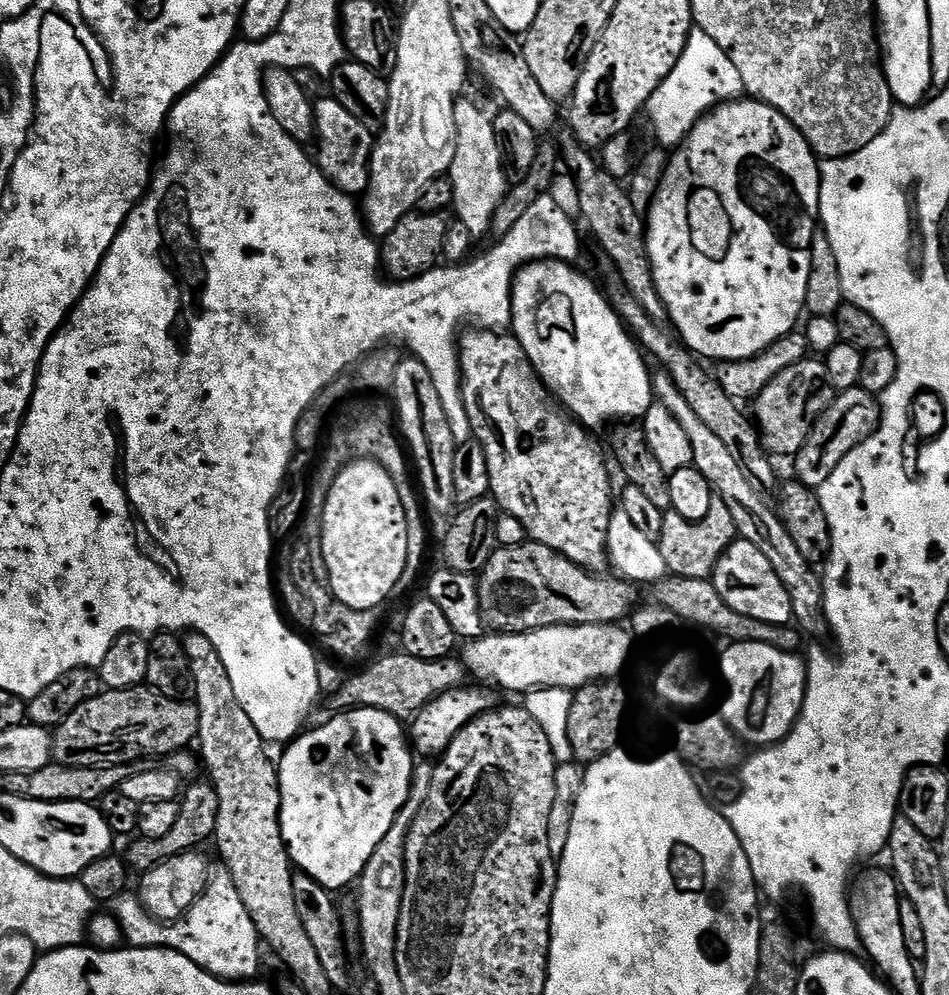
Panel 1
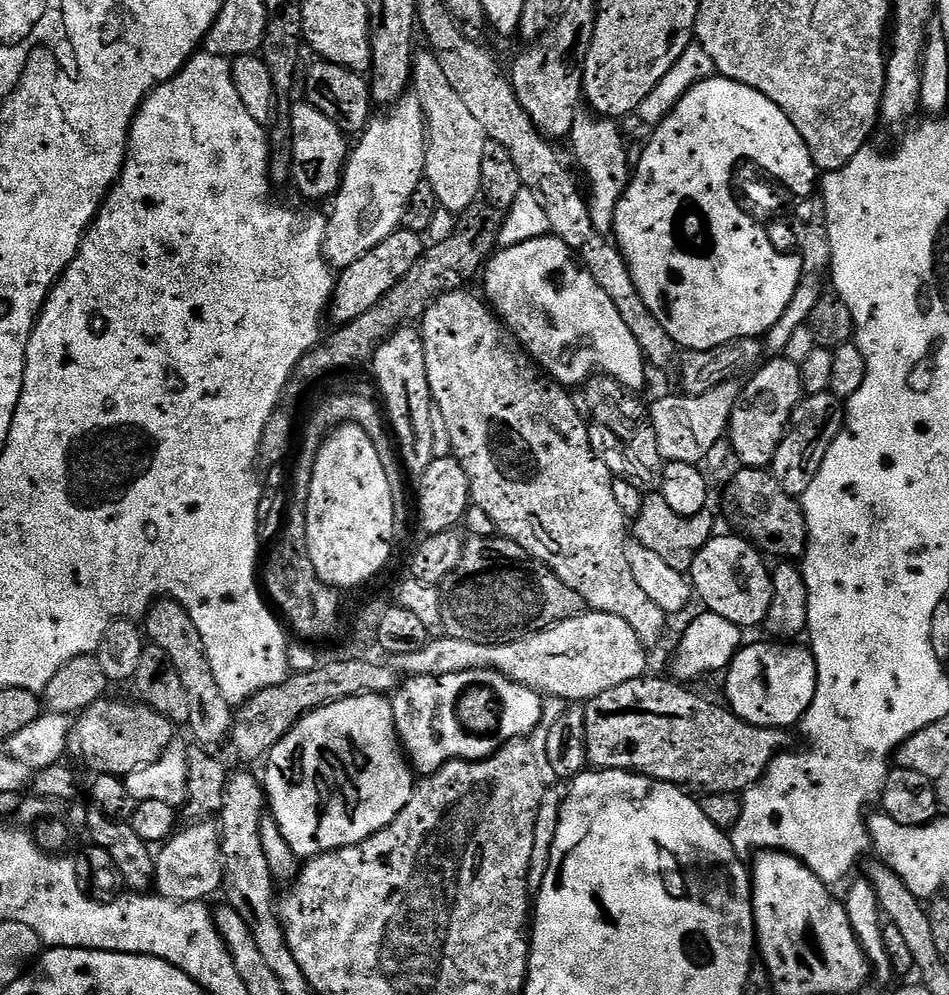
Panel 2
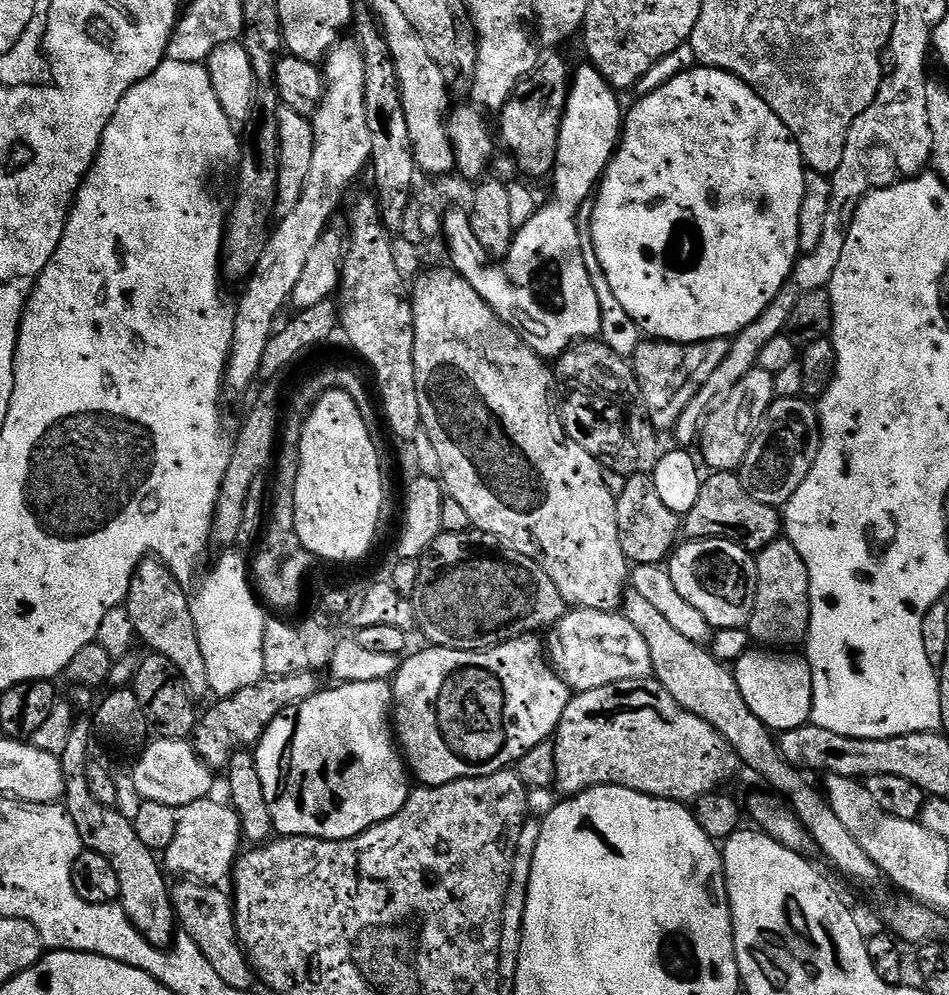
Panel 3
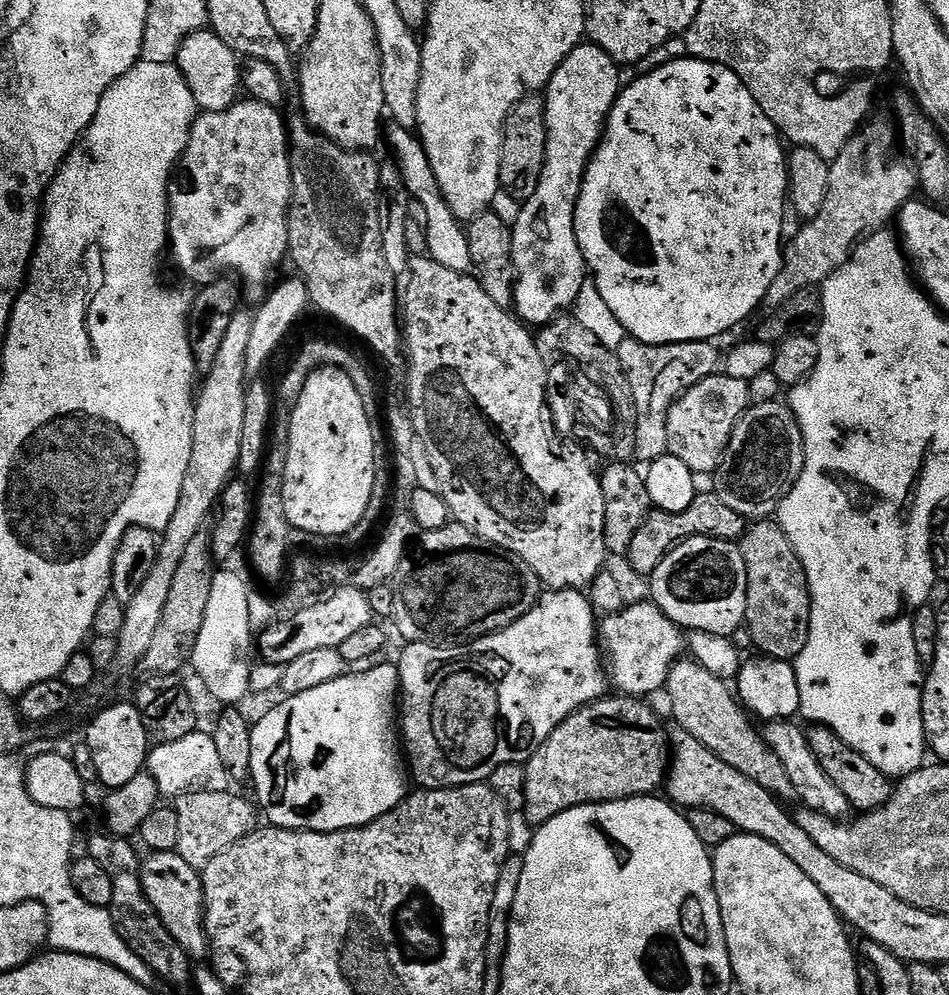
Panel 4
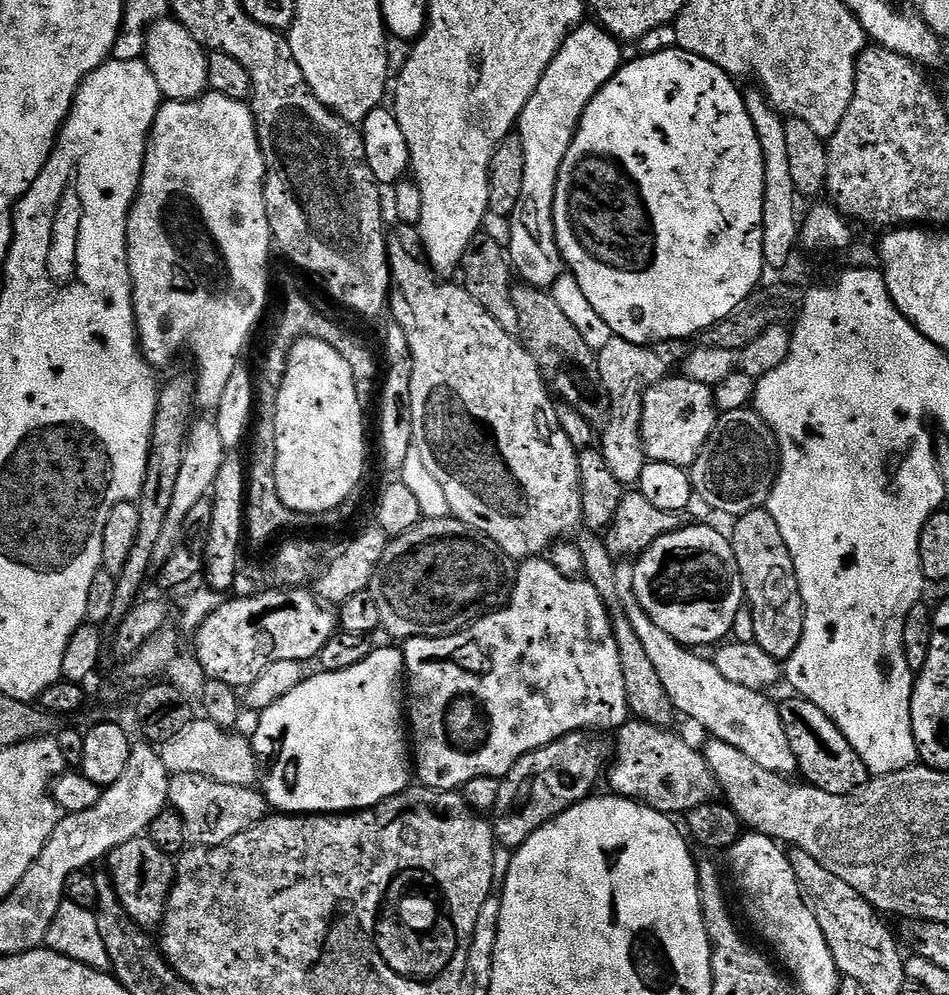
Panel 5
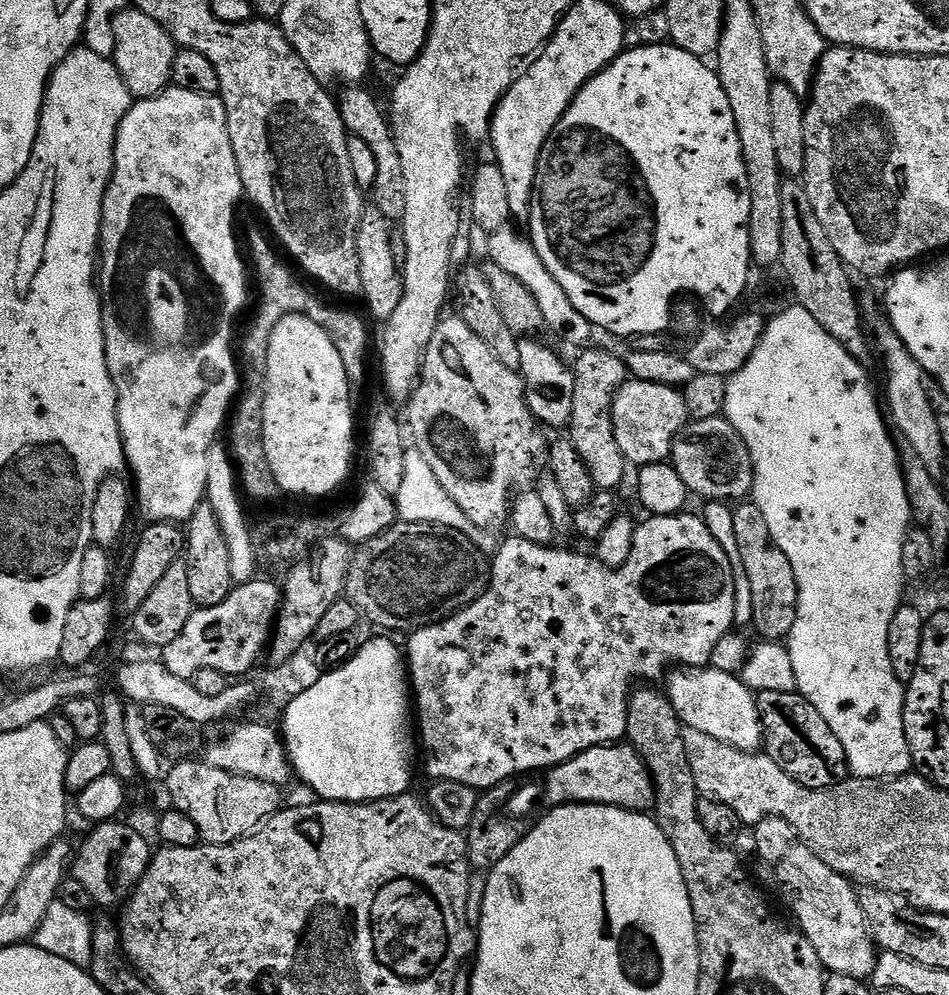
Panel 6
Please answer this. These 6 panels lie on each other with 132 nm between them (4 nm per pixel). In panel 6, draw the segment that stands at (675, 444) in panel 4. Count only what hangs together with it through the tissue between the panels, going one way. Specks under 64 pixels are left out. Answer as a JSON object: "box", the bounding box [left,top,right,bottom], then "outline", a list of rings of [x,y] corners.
{"box":[612,378,690,466],"outline":[[[629,378],[624,385],[616,391],[612,400],[612,425],[614,426],[614,438],[618,442],[618,450],[622,450],[625,461],[629,465],[643,466],[645,464],[663,464],[672,455],[672,443],[675,442],[678,433],[687,428],[690,417],[686,410],[681,391],[658,382]]]}

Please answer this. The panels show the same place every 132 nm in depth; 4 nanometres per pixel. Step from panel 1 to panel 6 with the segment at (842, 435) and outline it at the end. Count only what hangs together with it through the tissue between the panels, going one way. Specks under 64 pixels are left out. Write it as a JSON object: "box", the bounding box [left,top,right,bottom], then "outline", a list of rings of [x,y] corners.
{"box":[670,416,752,502],"outline":[[[720,416],[692,420],[683,428],[672,443],[670,463],[693,497],[705,496],[703,499],[708,502],[740,502],[752,491],[752,459],[748,447],[738,430]]]}

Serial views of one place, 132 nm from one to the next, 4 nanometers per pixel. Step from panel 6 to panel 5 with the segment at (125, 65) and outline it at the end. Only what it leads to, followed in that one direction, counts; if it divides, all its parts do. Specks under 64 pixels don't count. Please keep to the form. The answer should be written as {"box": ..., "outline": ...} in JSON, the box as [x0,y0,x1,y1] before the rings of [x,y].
{"box":[142,18,209,100],"outline":[[[165,18],[148,30],[142,57],[160,87],[164,100],[197,100],[209,91],[208,52],[175,18]]]}

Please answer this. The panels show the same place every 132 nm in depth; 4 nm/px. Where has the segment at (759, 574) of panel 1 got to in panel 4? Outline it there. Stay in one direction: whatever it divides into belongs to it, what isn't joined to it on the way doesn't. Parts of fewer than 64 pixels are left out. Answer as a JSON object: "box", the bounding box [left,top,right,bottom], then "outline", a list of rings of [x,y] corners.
{"box":[650,536,746,638],"outline":[[[695,536],[682,541],[662,558],[658,570],[652,572],[650,583],[651,603],[660,608],[663,619],[673,620],[677,629],[730,638],[739,628],[745,627],[746,562],[742,562],[739,547],[731,540]]]}

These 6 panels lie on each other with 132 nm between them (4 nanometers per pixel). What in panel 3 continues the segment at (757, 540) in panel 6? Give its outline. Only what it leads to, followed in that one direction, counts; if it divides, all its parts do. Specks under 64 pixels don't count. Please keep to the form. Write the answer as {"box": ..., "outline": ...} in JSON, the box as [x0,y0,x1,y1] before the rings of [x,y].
{"box":[746,538,810,650],"outline":[[[787,538],[770,542],[756,557],[756,593],[754,610],[746,631],[757,645],[768,650],[796,650],[808,639],[810,626],[810,574],[802,554]]]}

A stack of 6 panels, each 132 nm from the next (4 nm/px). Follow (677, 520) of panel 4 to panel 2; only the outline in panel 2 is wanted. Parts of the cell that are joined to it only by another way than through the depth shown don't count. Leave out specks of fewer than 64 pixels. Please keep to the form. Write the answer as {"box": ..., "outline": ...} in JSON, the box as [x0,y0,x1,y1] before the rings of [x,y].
{"box":[728,467,808,558],"outline":[[[737,467],[728,484],[728,496],[736,511],[736,524],[741,533],[755,544],[761,553],[776,558],[800,558],[808,549],[808,527],[801,501],[786,494],[772,477],[771,471],[763,468]]]}

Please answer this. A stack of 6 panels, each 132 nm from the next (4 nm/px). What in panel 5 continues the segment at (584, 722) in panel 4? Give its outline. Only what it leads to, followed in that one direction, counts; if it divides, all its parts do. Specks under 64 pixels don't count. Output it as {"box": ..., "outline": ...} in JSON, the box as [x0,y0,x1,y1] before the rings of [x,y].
{"box":[490,732,610,849],"outline":[[[572,732],[514,762],[514,766],[500,780],[498,802],[494,802],[490,813],[492,833],[501,849],[522,847],[526,838],[546,826],[546,822],[558,818],[597,791],[596,783],[599,780],[601,783],[610,763],[610,748],[596,736],[599,735]]]}

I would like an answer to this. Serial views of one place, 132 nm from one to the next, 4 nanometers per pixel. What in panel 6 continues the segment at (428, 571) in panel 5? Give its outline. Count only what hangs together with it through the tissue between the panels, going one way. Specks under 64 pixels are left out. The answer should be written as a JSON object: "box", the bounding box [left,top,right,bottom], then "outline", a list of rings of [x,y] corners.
{"box":[343,522,489,634],"outline":[[[397,522],[378,534],[378,538],[370,538],[370,542],[359,545],[358,554],[351,557],[343,595],[365,621],[369,620],[369,625],[411,634],[417,628],[436,624],[474,603],[488,589],[489,575],[489,557],[481,552],[471,535],[440,524]]]}

